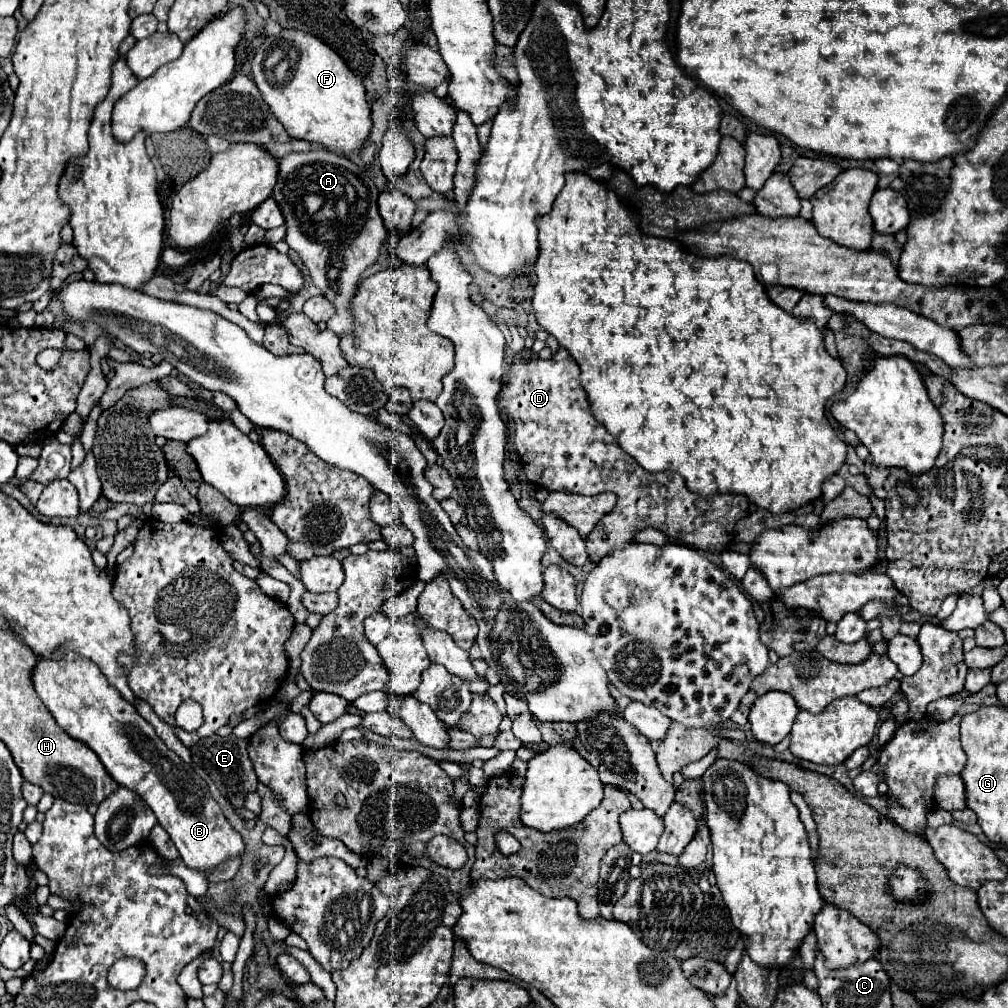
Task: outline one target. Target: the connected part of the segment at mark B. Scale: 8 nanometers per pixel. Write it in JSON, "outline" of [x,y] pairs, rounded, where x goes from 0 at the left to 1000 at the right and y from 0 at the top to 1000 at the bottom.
{"outline":[[[64,648],[61,656],[41,652],[33,666],[33,678],[39,686],[39,693],[55,715],[68,725],[70,731],[86,737],[118,779],[142,791],[156,809],[160,820],[168,826],[186,860],[209,866],[217,856],[243,846],[239,826],[223,813],[205,777],[188,757],[166,743],[154,723],[106,678],[94,658],[76,648]]]}

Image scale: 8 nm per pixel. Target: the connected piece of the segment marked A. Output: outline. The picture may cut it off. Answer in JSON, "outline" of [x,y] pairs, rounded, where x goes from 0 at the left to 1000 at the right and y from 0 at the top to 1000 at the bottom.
{"outline":[[[322,148],[287,152],[277,158],[277,178],[271,188],[271,197],[279,205],[285,221],[283,239],[301,257],[311,283],[332,305],[324,326],[332,332],[350,328],[348,299],[354,293],[354,281],[362,267],[374,259],[386,237],[374,205],[376,189],[370,178],[346,156],[330,154]]]}

